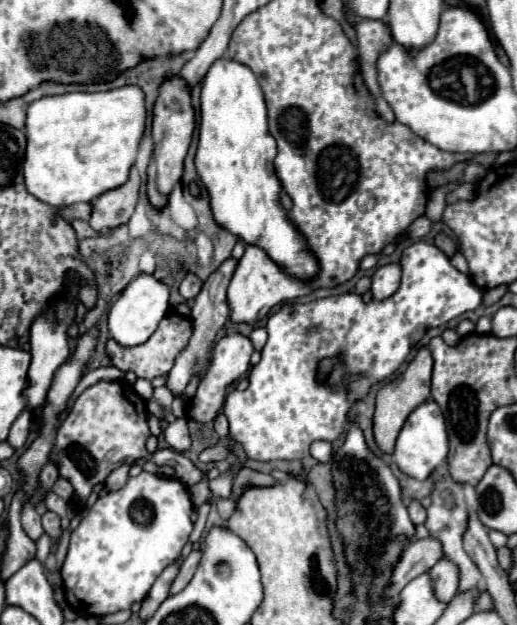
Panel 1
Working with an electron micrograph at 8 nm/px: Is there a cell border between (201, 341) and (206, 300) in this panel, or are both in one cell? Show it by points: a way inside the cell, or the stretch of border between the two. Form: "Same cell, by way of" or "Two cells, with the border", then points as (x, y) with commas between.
Same cell, by way of (206, 321)

